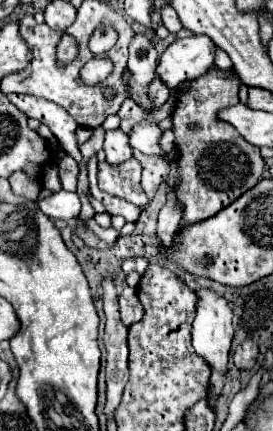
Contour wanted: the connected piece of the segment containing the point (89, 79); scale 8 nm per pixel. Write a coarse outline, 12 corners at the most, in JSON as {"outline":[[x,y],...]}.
{"outline":[[94,57],[80,69],[86,85],[98,85],[112,73],[108,57]]}

